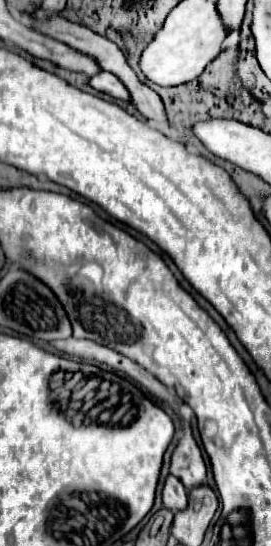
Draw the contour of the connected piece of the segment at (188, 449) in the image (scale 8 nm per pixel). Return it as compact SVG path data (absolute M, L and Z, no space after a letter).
M185 423L185 435L179 439L179 445L171 457L171 475L175 475L187 491L191 491L205 483L205 473L207 469L201 457L201 449L191 435L189 423Z

